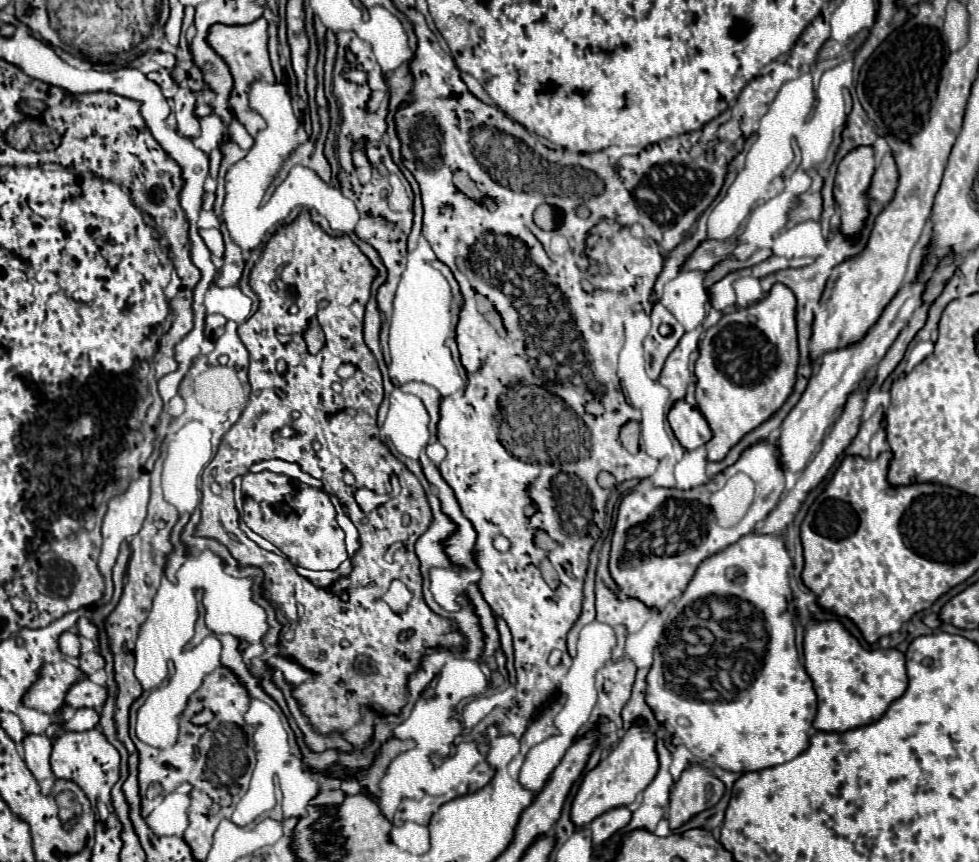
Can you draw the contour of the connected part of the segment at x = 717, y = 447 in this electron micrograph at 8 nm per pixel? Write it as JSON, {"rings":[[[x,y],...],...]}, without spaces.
{"rings":[[[774,284],[772,290],[746,308],[736,308],[730,314],[722,314],[722,318],[706,330],[696,360],[696,402],[700,412],[710,424],[712,440],[706,442],[708,460],[722,460],[728,450],[750,430],[768,420],[790,396],[796,378],[798,366],[798,342],[796,342],[796,302],[794,294],[784,284]]]}

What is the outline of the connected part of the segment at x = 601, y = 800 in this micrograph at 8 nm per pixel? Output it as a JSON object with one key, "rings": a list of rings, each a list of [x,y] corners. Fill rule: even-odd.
{"rings":[[[640,718],[626,730],[626,734],[618,740],[618,744],[612,746],[610,756],[584,776],[584,782],[572,804],[574,824],[580,828],[580,826],[592,822],[596,816],[600,816],[616,806],[632,804],[636,794],[640,794],[654,780],[658,766],[660,764],[658,764],[654,732],[646,726],[646,720]]]}

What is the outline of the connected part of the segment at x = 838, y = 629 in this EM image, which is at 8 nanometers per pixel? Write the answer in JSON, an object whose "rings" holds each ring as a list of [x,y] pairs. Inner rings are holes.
{"rings":[[[808,620],[804,668],[818,696],[814,728],[824,732],[846,732],[876,722],[890,702],[904,694],[908,684],[905,653],[896,648],[866,650],[838,620]]]}

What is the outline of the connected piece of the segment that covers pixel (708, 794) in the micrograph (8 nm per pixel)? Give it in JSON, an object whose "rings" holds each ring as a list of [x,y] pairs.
{"rings":[[[690,764],[670,790],[668,822],[678,828],[702,810],[712,808],[724,794],[724,784],[704,766]]]}

